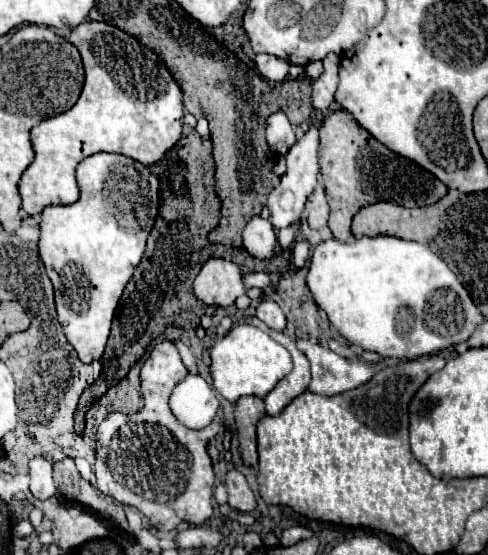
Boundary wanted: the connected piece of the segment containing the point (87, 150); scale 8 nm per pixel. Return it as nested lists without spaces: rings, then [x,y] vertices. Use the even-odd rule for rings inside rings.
[[[84,21],[78,27],[70,31],[68,41],[80,51],[86,79],[82,93],[76,101],[76,105],[56,117],[44,119],[30,131],[30,141],[34,147],[34,161],[28,165],[28,169],[22,173],[18,191],[22,197],[22,209],[28,215],[38,215],[48,205],[70,205],[78,199],[78,187],[76,187],[76,165],[86,159],[88,155],[108,151],[108,153],[120,153],[126,157],[132,157],[144,165],[152,165],[164,157],[166,151],[170,151],[176,141],[180,139],[182,131],[182,117],[184,117],[184,103],[182,103],[182,91],[172,79],[172,75],[166,71],[160,57],[150,51],[146,45],[142,45],[132,35],[124,33],[118,27],[112,27],[104,21]]]

